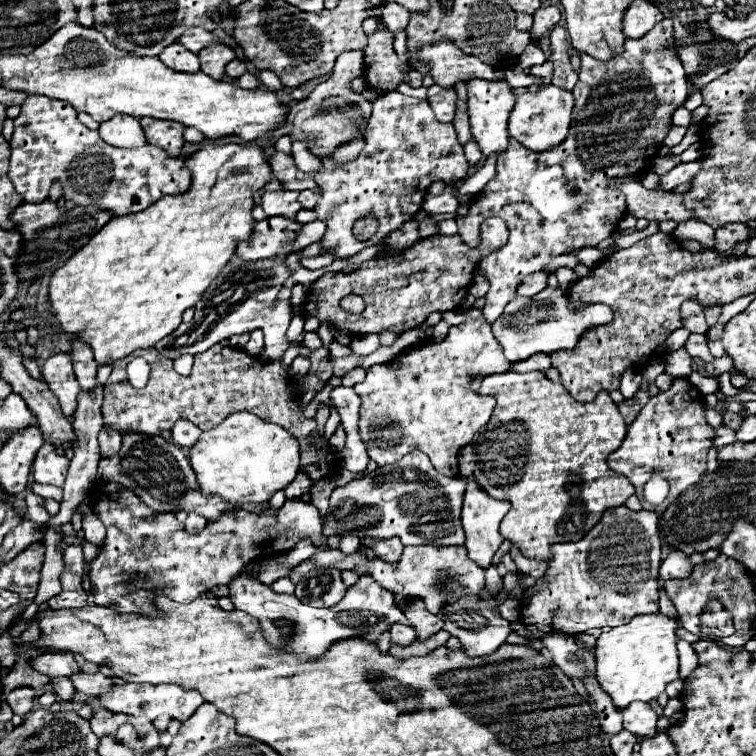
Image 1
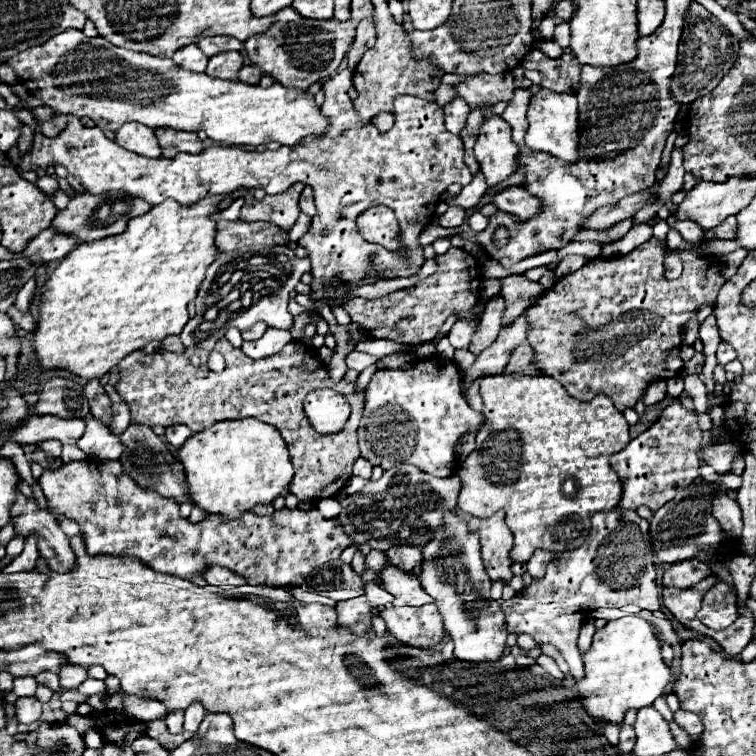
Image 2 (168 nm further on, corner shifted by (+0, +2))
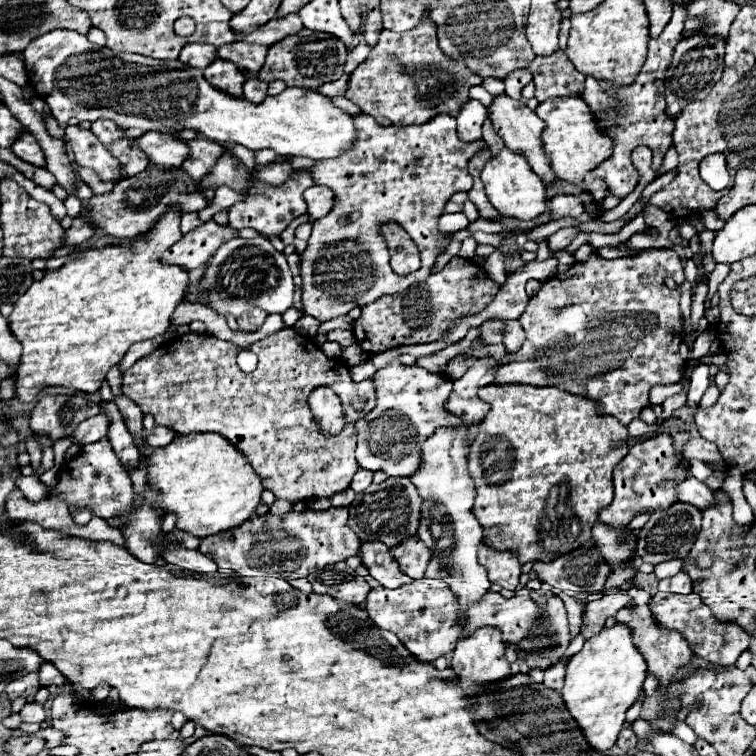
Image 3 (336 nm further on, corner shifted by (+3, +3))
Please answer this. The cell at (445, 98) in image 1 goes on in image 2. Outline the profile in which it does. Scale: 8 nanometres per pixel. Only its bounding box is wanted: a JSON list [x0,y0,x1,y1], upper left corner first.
[443,98,471,134]

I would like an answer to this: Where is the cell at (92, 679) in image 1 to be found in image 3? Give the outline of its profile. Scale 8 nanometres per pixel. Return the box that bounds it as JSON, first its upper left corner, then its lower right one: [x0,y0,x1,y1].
[40,663,72,691]

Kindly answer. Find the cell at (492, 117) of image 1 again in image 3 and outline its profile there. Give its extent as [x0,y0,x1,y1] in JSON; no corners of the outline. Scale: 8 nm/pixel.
[480,147,548,219]

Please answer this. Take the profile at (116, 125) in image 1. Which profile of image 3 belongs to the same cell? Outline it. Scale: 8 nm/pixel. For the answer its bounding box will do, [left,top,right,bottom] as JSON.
[136,131,188,167]

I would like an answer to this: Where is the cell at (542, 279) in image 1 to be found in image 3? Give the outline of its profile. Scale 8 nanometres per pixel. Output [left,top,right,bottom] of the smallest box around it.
[480,319,506,345]

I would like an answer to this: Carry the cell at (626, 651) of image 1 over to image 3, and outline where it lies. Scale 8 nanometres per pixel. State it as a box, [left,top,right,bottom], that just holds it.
[560,623,648,753]

